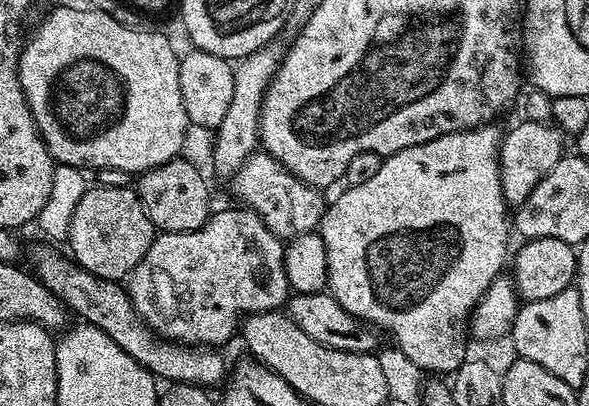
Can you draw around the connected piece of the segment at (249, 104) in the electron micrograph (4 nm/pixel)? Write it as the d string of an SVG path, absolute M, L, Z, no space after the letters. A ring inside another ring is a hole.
M268 44L257 52L247 55L234 67L235 83L233 84L233 104L225 112L225 120L214 131L215 147L211 150L211 162L224 176L234 174L250 154L256 153L260 145L259 114L263 110L263 96L267 93L273 76L279 70L285 50L279 44Z

